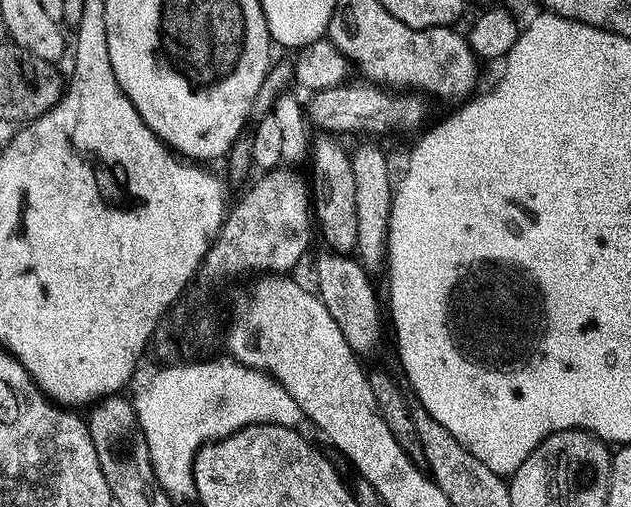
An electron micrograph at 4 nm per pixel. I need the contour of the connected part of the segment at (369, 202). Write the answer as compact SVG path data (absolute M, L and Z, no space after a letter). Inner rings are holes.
M367 142L351 154L353 181L357 183L357 244L355 250L364 270L375 272L387 256L389 242L389 223L391 221L391 199L393 197L393 178L387 167L383 150Z

